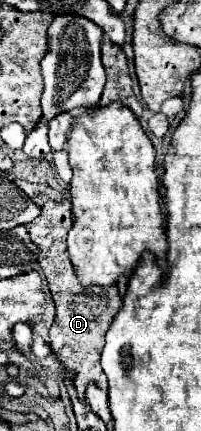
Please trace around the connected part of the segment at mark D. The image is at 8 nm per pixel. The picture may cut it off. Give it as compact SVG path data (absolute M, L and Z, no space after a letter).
M48 201L42 205L42 213L26 225L30 239L38 245L42 257L40 257L40 269L44 271L48 279L48 287L52 293L52 299L56 303L56 319L50 327L50 347L56 359L62 363L64 369L74 371L74 387L78 391L80 401L86 401L86 387L94 383L100 389L108 389L106 375L100 367L100 353L104 349L104 337L110 329L114 317L118 315L122 307L122 299L116 287L110 289L82 289L70 257L66 249L66 235L72 227L72 211L70 201Z

